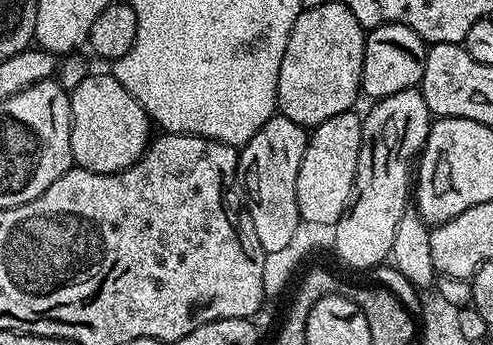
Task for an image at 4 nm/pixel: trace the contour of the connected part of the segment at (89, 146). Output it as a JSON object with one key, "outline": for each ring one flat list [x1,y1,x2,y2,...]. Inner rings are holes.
{"outline":[[90,73,71,92,69,104,73,118,69,140,76,166,106,175,130,167,144,155,151,142,151,120,143,105,123,89,118,76]]}

